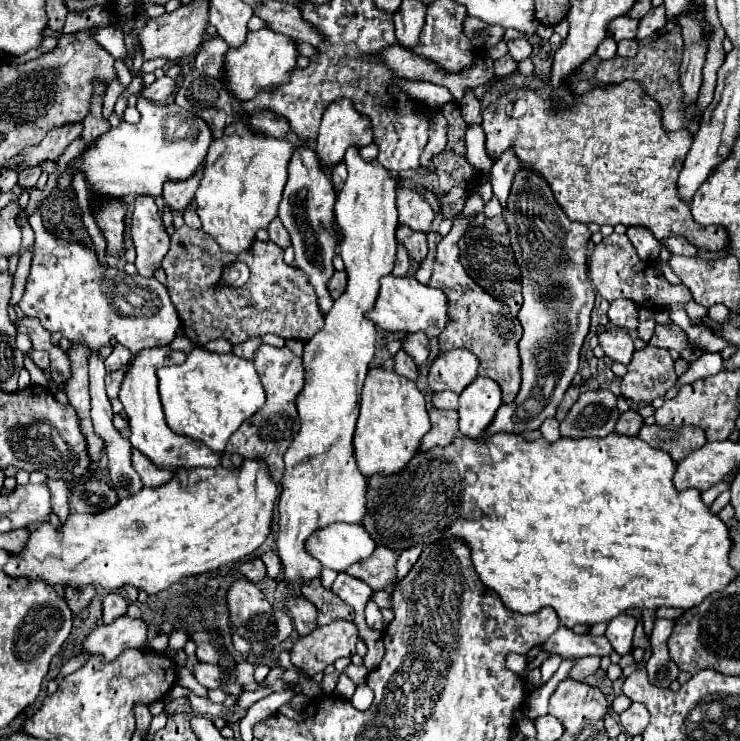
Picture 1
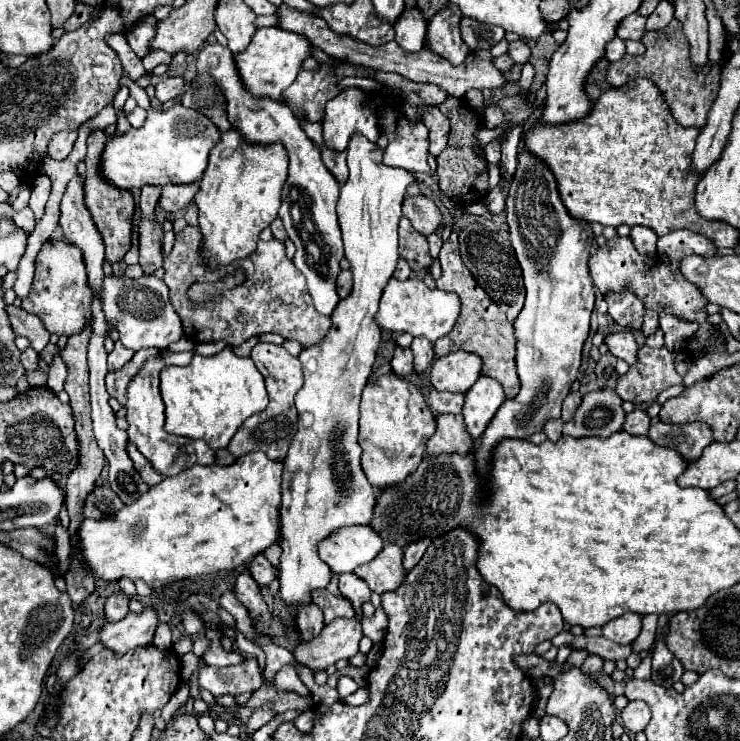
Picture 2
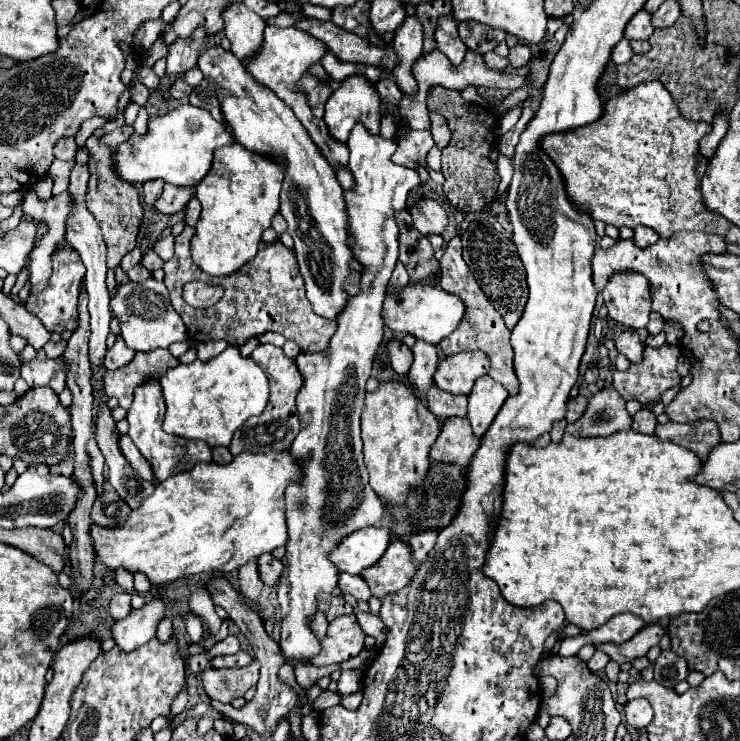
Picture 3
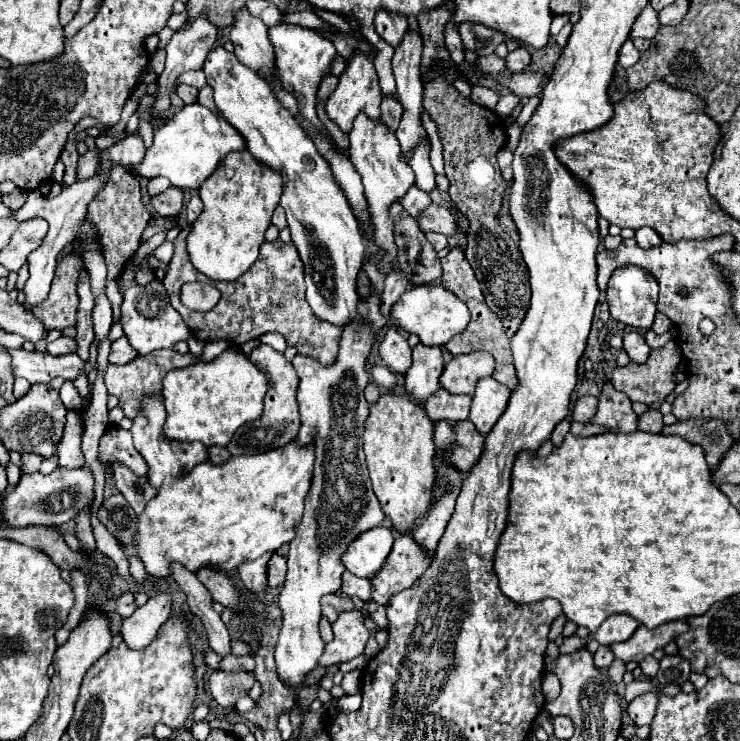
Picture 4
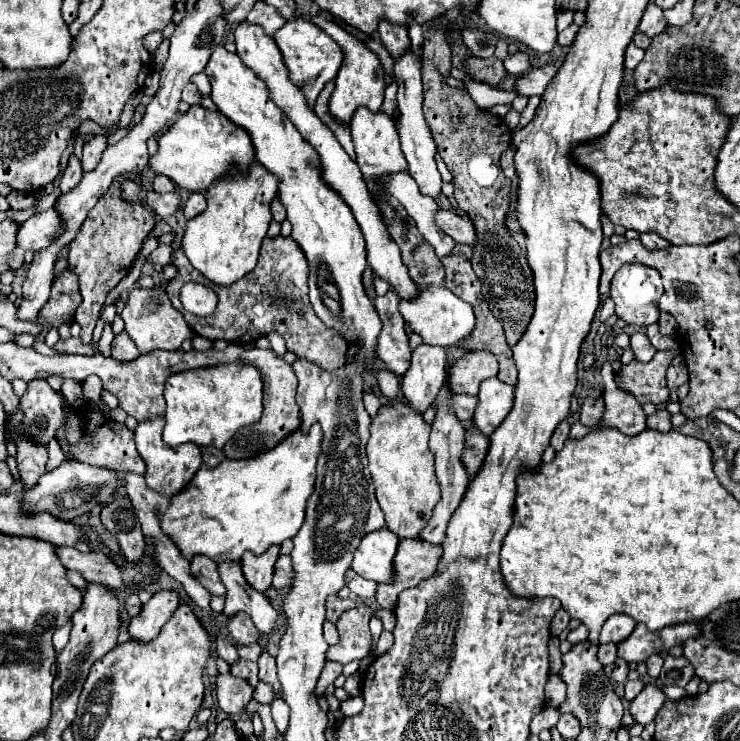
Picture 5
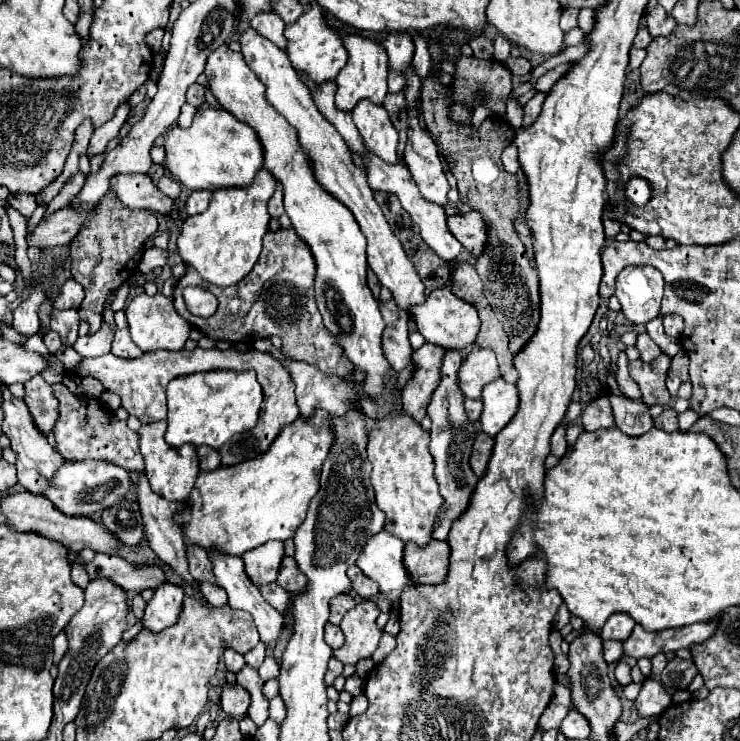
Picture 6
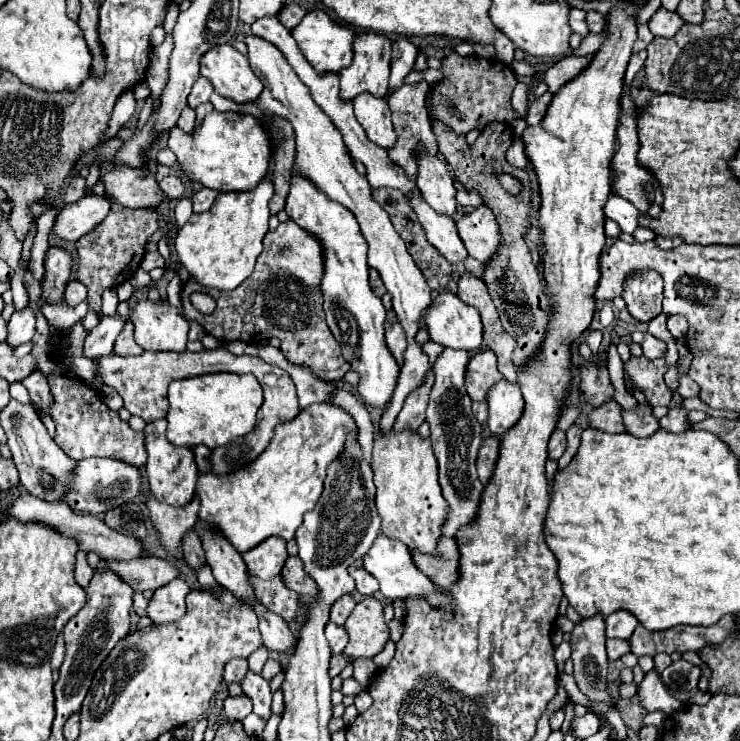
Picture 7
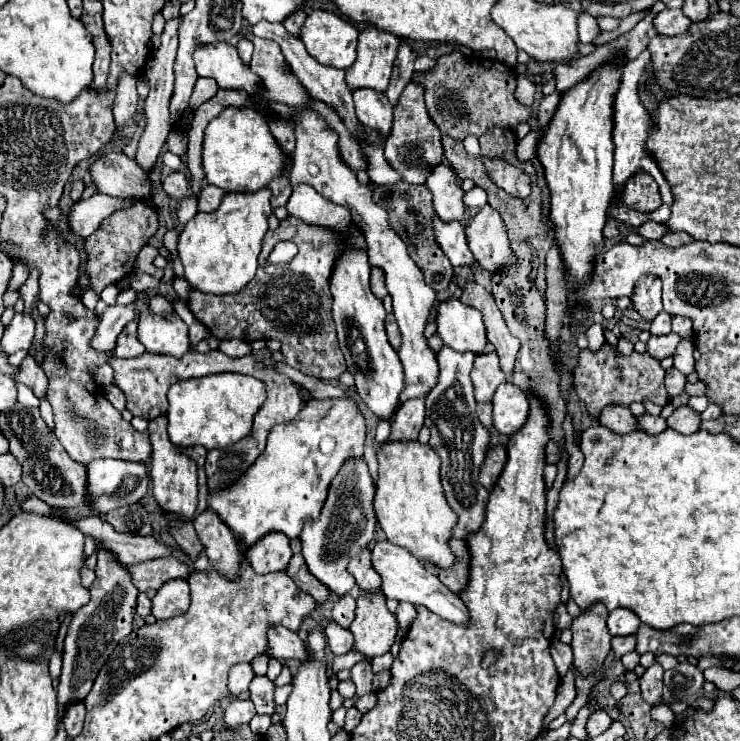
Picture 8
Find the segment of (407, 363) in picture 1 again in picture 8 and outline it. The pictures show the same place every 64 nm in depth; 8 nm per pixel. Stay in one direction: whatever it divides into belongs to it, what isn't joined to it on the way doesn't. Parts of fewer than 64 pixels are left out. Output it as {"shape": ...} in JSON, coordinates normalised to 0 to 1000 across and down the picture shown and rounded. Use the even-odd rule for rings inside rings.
{"shape":[[[532,424],[522,426],[522,448],[524,448],[524,462],[538,472],[541,470],[541,445],[532,432]]]}

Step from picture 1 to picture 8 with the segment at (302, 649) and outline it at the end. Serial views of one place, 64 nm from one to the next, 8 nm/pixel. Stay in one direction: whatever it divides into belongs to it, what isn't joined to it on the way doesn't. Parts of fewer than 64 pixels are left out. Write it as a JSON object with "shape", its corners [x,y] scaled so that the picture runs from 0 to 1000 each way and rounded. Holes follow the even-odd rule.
{"shape":[[[489,799],[484,804],[481,834],[473,845],[478,856],[478,877],[505,888],[516,885],[535,866],[538,834],[522,818],[516,799]]]}

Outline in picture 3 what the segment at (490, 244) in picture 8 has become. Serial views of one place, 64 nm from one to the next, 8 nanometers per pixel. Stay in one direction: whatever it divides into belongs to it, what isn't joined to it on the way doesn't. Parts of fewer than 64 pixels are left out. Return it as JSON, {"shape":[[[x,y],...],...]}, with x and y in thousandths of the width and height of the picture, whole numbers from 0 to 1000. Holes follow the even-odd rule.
{"shape":[[[573,267],[568,275],[554,281],[559,305],[573,316],[597,316],[605,305],[605,286],[589,270]]]}

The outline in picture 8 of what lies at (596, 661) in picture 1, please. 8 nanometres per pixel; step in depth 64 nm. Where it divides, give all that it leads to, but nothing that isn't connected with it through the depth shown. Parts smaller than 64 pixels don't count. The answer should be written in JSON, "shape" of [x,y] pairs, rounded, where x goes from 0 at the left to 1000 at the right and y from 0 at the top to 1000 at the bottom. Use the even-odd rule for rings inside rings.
{"shape":[[[830,858],[827,861],[827,877],[832,883],[832,888],[841,888],[846,880],[854,880],[859,874],[859,858]]]}

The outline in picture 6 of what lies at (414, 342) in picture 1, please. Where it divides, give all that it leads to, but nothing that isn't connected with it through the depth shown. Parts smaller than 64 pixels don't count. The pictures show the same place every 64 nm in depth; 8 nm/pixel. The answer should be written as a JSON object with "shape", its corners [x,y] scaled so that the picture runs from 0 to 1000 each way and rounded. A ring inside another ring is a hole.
{"shape":[[[573,464],[559,472],[557,486],[562,489],[562,507],[543,529],[543,559],[568,570],[576,561],[576,545],[581,545],[581,534],[586,521],[595,513],[595,489],[600,480],[600,470],[589,464]]]}

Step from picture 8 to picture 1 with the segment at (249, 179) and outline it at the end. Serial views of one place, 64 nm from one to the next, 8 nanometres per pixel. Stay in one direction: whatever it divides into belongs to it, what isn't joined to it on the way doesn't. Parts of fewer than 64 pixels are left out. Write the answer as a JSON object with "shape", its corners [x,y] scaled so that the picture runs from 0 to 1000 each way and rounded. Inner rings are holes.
{"shape":[[[186,127],[184,146],[192,154],[186,167],[165,165],[159,173],[151,173],[114,205],[114,216],[108,221],[100,221],[100,232],[111,229],[116,235],[124,273],[130,265],[216,265],[222,246],[254,243],[276,221],[289,186],[284,170],[273,159],[241,140],[211,143],[192,127]]]}

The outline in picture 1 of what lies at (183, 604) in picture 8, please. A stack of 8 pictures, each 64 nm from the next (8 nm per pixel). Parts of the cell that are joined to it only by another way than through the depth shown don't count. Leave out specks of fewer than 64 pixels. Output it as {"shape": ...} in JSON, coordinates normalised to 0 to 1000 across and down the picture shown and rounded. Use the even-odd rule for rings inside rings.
{"shape":[[[165,831],[154,842],[132,845],[114,866],[114,880],[138,883],[143,893],[157,891],[173,874],[192,874],[200,866],[200,839]]]}

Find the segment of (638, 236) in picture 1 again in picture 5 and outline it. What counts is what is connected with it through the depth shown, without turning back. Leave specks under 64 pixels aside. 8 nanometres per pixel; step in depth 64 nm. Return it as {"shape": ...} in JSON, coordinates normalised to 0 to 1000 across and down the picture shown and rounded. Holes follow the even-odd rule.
{"shape":[[[873,313],[873,316],[865,316],[865,327],[878,335],[878,337],[889,337],[889,335],[903,335],[905,327],[903,324],[895,324],[889,316],[884,313]]]}

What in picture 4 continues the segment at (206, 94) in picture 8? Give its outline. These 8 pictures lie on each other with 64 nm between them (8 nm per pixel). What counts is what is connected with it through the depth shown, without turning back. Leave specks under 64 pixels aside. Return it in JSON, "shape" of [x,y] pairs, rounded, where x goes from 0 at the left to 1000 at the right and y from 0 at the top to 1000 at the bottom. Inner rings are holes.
{"shape":[[[254,113],[241,116],[241,130],[249,135],[249,140],[268,138],[268,121],[262,116],[254,116]]]}

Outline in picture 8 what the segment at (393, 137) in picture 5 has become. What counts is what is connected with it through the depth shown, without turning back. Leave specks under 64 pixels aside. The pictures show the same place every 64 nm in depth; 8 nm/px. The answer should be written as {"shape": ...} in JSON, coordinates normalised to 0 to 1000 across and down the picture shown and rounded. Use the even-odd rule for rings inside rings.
{"shape":[[[484,119],[478,124],[478,143],[486,167],[508,173],[519,184],[527,181],[532,159],[530,159],[530,143],[519,124],[511,124],[505,119]]]}

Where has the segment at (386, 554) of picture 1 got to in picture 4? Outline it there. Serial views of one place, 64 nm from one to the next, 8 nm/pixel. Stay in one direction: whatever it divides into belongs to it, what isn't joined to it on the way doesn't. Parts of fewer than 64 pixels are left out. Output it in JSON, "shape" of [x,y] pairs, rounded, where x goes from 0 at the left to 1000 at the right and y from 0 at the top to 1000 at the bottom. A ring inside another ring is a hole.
{"shape":[[[557,723],[535,726],[522,767],[516,767],[511,780],[505,777],[503,783],[503,810],[522,818],[532,802],[559,791],[559,785],[584,761],[584,750],[586,745],[562,734]]]}

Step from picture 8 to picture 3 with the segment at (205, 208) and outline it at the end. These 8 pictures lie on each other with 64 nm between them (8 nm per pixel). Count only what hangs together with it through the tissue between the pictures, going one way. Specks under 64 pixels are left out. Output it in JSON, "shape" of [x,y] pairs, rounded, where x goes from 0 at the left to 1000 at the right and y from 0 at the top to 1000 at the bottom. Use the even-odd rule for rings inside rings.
{"shape":[[[259,267],[259,270],[254,273],[254,278],[251,278],[251,291],[249,291],[249,297],[251,297],[251,302],[262,305],[265,297],[268,297],[268,291],[270,291],[270,275],[268,275],[265,267]]]}

